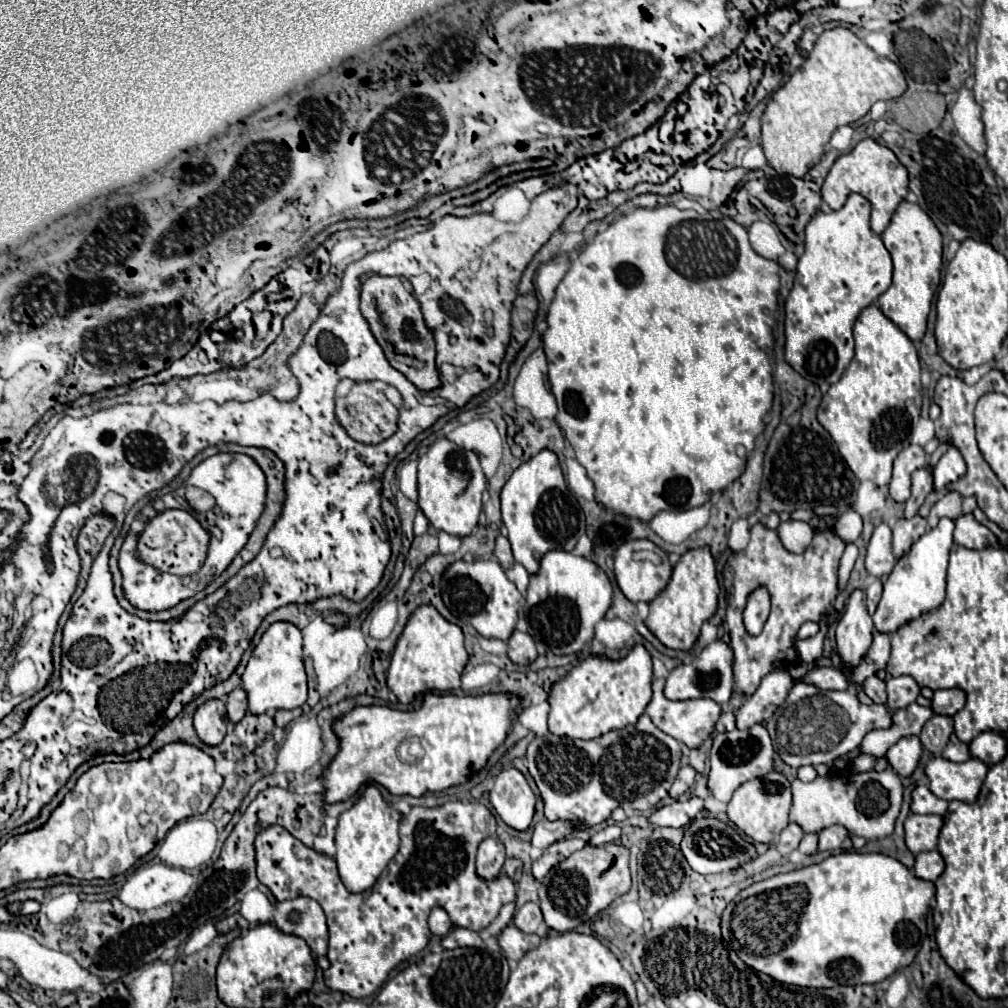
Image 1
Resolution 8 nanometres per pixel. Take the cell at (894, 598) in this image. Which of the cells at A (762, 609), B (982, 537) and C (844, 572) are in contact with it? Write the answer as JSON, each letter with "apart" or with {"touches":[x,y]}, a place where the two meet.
{"A":"apart","B":{"touches":[953,531]},"C":"apart"}

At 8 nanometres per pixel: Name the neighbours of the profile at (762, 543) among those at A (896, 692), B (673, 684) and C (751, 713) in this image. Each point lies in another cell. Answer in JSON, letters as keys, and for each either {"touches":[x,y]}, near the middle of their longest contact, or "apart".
{"A":"apart","B":{"touches":[732,665]},"C":{"touches":[759,682]}}

